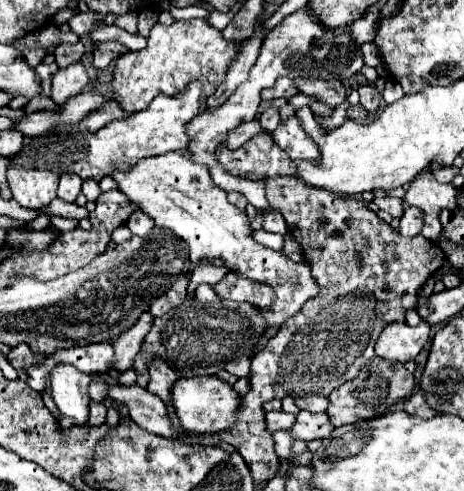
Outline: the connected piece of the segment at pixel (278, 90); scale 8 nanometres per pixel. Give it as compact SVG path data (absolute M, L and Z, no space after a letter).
M279 78L279 82L275 82L275 86L265 88L261 92L263 100L273 100L273 98L291 98L295 96L297 90L293 88L293 80L291 78Z

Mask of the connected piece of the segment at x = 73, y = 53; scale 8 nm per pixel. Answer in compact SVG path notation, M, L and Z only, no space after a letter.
M77 42L77 44L59 44L53 52L55 56L55 64L59 68L67 68L75 62L79 62L85 54L85 44L83 42Z

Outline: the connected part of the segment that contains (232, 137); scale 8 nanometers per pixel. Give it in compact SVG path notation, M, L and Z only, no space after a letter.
M249 122L247 124L243 124L243 126L237 126L235 130L231 130L231 134L227 136L227 140L225 140L225 144L227 144L227 148L231 150L235 150L237 146L241 146L245 140L249 140L253 136L253 132L251 132L251 128L249 128Z

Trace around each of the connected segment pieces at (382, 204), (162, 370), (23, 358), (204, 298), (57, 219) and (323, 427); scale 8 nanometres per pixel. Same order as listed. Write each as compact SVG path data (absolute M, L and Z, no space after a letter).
M383 196L383 198L375 198L373 202L375 202L381 210L389 212L393 218L401 218L401 216L403 216L403 200L401 200L401 198Z
M153 360L151 366L149 366L149 370L151 370L151 372L149 372L149 374L151 374L151 380L149 380L147 388L165 402L167 412L169 412L169 416L173 418L173 420L171 420L171 426L175 426L175 430L179 430L181 422L179 422L179 418L177 418L177 414L175 414L175 408L173 408L173 404L171 404L171 400L169 400L169 398L171 398L171 388L173 388L173 384L177 382L177 374L175 374L175 370L171 370L163 360Z
M19 344L17 348L13 348L13 350L7 354L7 360L9 360L9 364L11 364L15 370L27 370L27 368L33 366L33 364L41 364L45 358L43 358L41 354L31 354L29 346Z
M201 284L197 290L195 290L195 298L199 300L199 302L217 302L217 300L221 300L213 290L211 290L211 286L209 284Z
M51 215L51 228L59 232L65 232L74 229L79 225L76 219L68 219L60 216Z
M299 412L295 426L291 426L291 436L295 440L319 440L327 438L331 434L333 426L327 418L327 414L311 414L311 412Z

